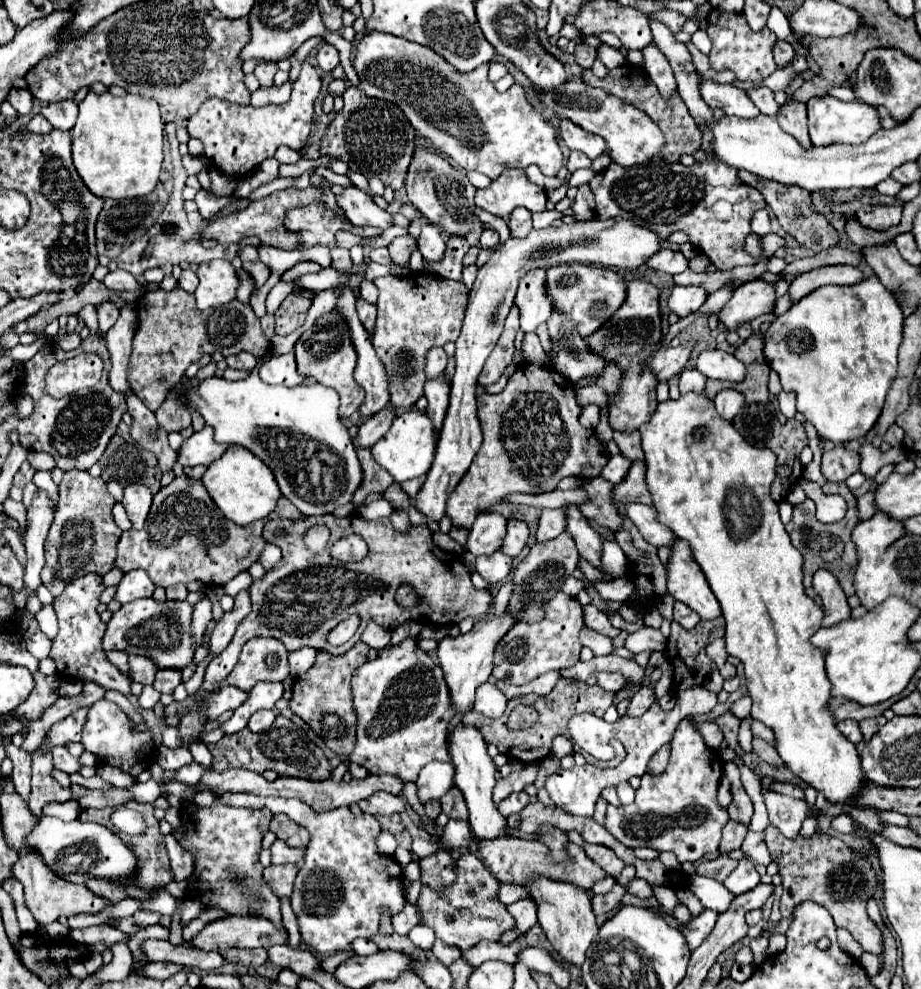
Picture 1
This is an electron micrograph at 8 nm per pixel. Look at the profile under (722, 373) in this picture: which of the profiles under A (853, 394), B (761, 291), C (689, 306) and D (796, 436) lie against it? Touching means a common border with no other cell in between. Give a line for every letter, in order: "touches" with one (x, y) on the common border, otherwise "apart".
A: apart
B: apart
C: apart
D: touches (731, 381)

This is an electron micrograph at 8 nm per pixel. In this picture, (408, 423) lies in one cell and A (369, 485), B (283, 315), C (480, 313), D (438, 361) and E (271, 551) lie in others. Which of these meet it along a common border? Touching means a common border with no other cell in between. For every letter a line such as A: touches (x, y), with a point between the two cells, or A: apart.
A: touches (381, 465)
B: apart
C: touches (434, 454)
D: apart
E: apart

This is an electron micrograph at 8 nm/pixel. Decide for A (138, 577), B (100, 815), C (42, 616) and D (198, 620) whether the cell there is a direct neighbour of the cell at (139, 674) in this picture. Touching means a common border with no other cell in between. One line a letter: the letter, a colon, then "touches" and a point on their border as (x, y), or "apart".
A: apart
B: apart
C: apart
D: apart

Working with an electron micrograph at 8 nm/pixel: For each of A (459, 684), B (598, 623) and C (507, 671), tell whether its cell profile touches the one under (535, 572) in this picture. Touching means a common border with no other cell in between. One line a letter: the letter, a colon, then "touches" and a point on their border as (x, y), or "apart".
A: touches (512, 613)
B: apart
C: touches (543, 609)

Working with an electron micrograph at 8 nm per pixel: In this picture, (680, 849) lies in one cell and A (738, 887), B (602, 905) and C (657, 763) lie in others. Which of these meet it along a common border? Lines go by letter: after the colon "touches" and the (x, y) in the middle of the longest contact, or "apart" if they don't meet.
A: apart
B: apart
C: touches (666, 763)

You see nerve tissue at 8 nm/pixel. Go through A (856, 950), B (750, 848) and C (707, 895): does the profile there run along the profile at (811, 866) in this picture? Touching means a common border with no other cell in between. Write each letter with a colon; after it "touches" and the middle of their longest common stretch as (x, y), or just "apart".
A: touches (853, 937)
B: touches (767, 847)
C: apart

